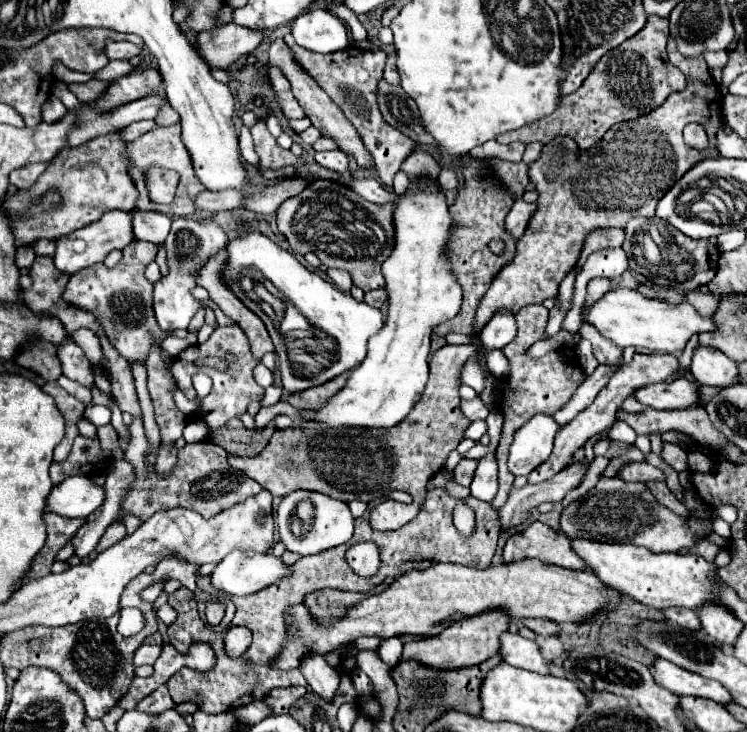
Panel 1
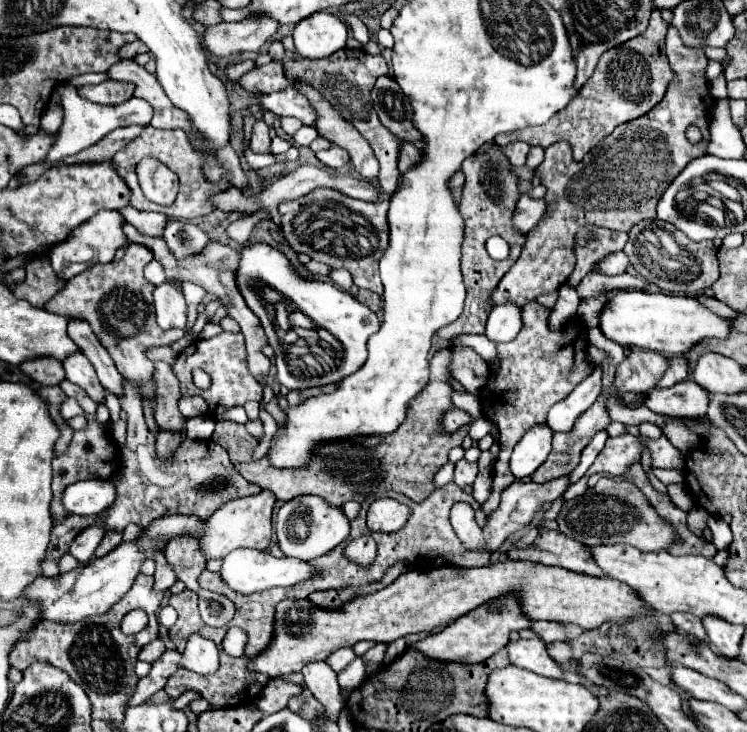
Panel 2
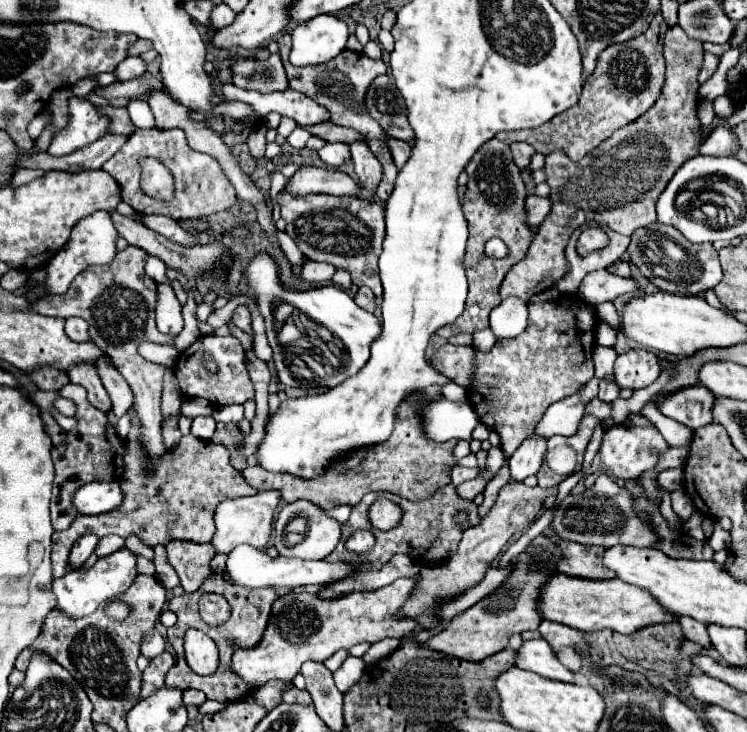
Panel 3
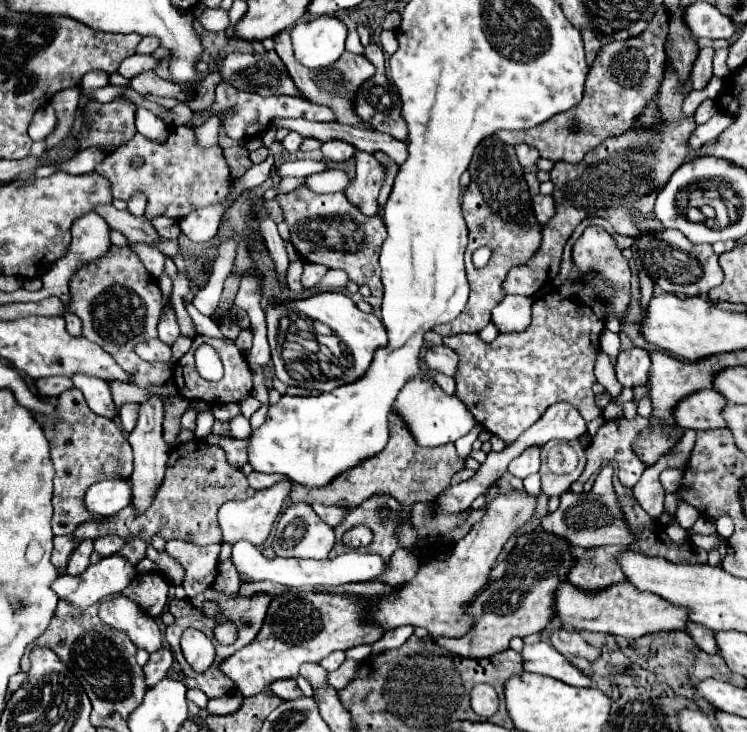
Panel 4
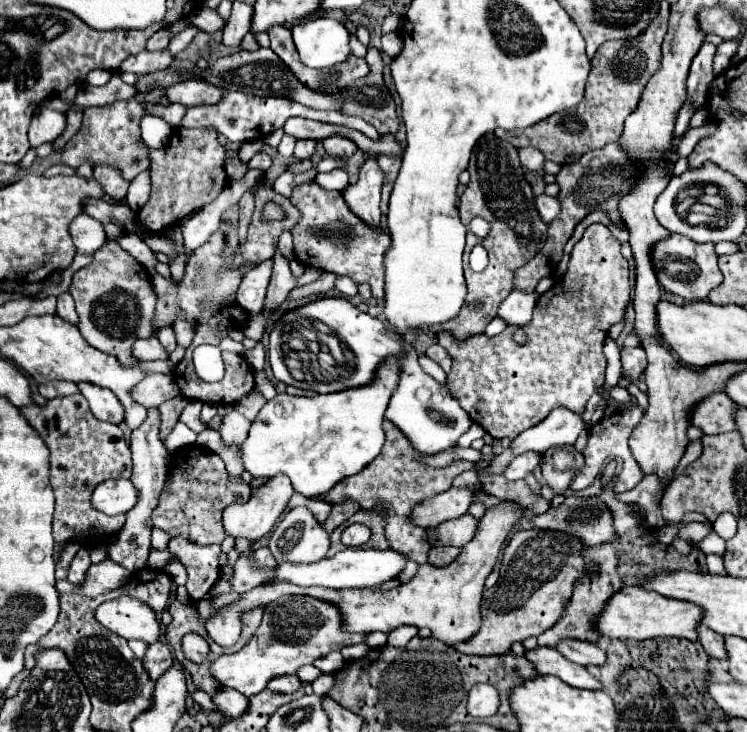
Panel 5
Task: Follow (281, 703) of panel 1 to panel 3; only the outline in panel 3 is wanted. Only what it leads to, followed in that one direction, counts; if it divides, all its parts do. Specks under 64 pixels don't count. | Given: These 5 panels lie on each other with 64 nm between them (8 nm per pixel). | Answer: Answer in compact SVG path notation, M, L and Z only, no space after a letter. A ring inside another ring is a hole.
M272 680L270 684L264 684L260 688L260 692L256 692L254 696L256 696L258 702L262 702L270 710L270 708L274 708L276 704L282 702L282 686L284 686L284 682Z

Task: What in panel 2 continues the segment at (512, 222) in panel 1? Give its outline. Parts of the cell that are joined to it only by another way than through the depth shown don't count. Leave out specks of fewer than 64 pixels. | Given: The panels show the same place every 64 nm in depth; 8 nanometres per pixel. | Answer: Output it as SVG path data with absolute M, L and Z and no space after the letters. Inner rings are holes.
M522 194L518 200L516 214L514 214L514 226L522 232L530 232L534 228L534 224L540 222L544 212L546 212L544 200L534 200L534 198Z

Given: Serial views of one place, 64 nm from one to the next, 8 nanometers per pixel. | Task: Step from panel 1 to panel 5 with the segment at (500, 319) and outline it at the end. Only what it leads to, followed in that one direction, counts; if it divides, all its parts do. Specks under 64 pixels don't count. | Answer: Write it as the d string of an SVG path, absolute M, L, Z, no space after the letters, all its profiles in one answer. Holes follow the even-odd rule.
M512 290L512 294L500 304L498 316L502 316L508 322L508 326L524 326L532 318L536 300L538 300L536 292Z

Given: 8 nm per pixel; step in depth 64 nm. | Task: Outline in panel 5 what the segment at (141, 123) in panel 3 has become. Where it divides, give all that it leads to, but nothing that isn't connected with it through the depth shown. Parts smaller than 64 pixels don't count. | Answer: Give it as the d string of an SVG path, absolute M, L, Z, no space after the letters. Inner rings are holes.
M144 116L140 126L142 126L142 140L150 148L162 148L162 146L166 146L170 142L172 126L166 124L162 118L158 118L158 116Z

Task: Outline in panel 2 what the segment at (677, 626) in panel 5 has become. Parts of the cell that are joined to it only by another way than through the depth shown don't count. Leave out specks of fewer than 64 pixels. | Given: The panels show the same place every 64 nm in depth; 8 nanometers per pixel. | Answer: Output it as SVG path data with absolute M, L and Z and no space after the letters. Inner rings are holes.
M506 560L502 564L466 570L452 566L430 572L410 570L390 586L366 596L356 596L344 606L332 610L314 606L308 598L278 602L272 640L258 656L248 660L248 670L270 678L288 676L292 672L300 672L306 662L326 660L338 648L354 646L360 640L388 644L408 634L432 632L436 626L448 626L480 604L508 592L516 592L520 596L522 610L532 620L576 624L582 630L600 628L604 622L620 626L634 616L646 616L650 610L632 588L614 578L576 574L556 566L532 564L528 560Z

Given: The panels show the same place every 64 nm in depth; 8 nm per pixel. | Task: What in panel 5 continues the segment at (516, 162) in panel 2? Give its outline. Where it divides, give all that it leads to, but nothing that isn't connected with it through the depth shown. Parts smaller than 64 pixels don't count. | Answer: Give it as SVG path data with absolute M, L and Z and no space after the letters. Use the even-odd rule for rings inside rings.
M520 148L518 154L520 154L520 162L522 162L522 166L526 166L528 170L532 170L532 172L540 172L540 170L544 168L546 158L544 158L544 154L542 154L540 150L536 150L536 148Z

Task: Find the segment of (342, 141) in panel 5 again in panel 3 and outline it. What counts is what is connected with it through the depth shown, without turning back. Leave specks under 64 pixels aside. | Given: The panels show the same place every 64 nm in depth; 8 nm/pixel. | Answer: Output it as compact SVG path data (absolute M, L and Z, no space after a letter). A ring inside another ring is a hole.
M334 142L334 144L324 144L320 150L318 150L320 158L332 166L332 168L338 168L342 166L344 162L350 160L350 146L348 144L342 144L342 142Z

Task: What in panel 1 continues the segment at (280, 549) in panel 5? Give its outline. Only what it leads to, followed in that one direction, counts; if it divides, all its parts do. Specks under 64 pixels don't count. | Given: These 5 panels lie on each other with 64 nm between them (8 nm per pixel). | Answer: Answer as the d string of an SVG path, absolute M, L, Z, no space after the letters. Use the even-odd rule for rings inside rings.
M292 492L290 496L284 496L276 514L278 514L278 534L282 544L286 546L288 552L300 556L320 554L328 548L346 544L354 532L354 518L348 506L340 500L322 496L318 492Z

